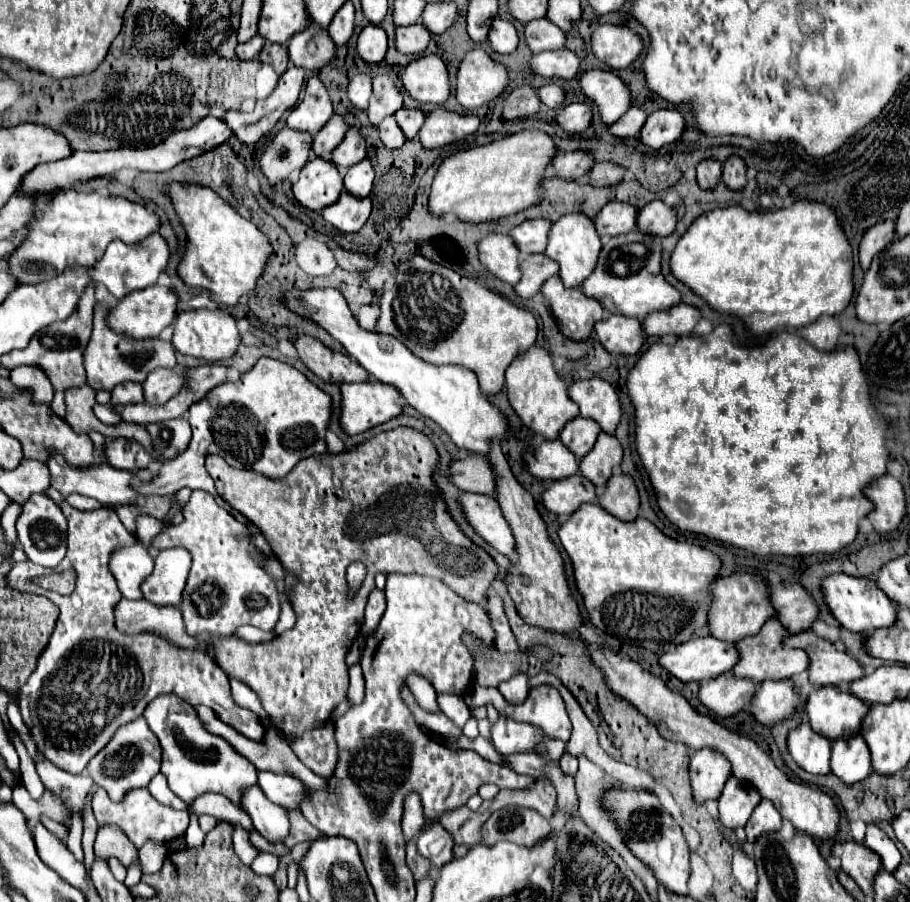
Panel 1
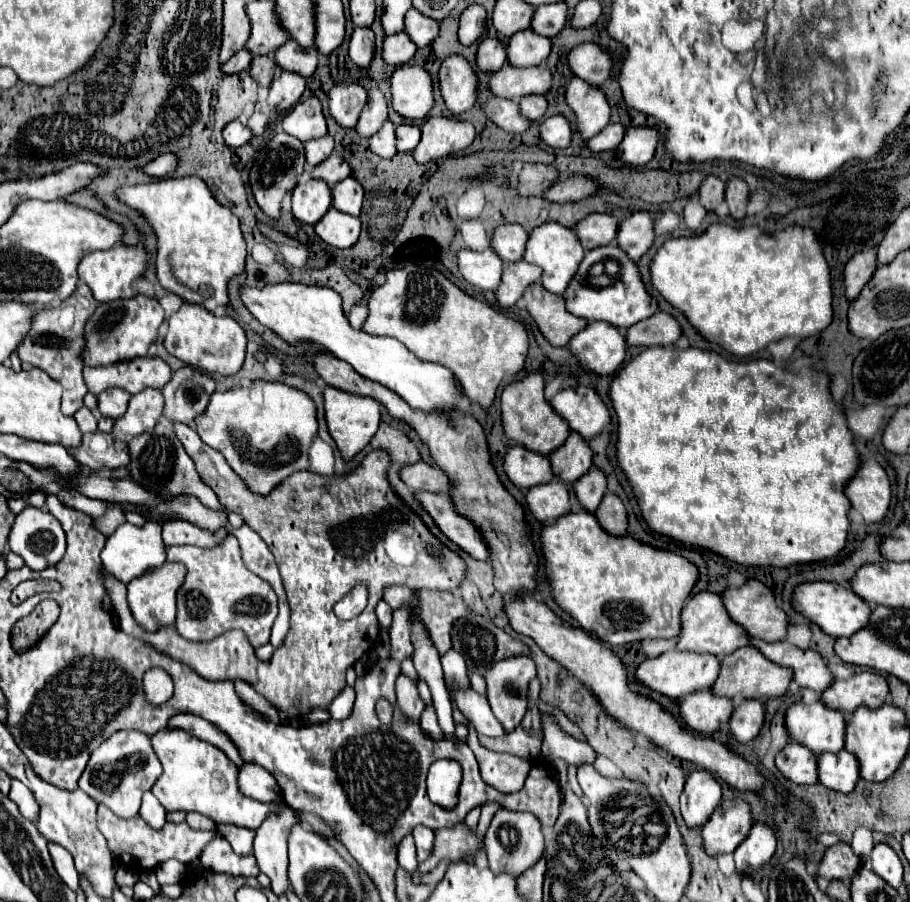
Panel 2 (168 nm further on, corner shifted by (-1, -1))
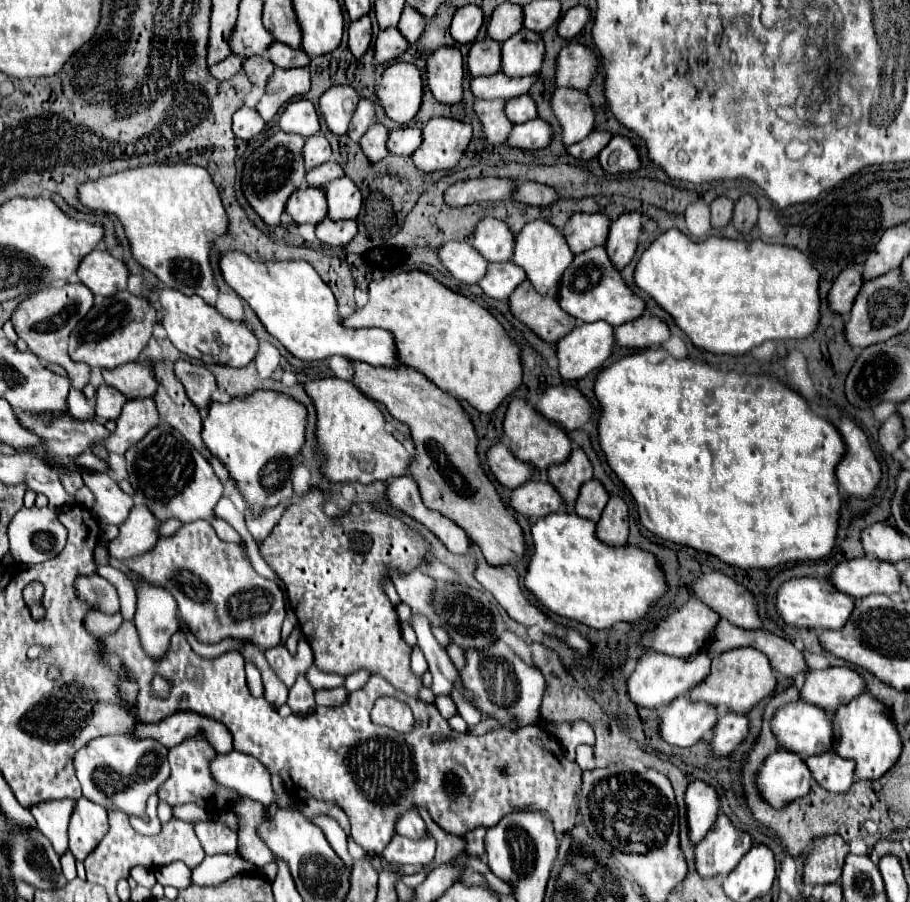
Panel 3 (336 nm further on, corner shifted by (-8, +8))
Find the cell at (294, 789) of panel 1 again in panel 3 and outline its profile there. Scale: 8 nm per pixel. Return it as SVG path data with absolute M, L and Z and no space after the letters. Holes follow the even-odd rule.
M231 751L227 755L215 757L211 771L217 783L239 791L243 797L249 797L263 805L269 805L277 799L271 789L269 769L261 761L255 761L255 757Z

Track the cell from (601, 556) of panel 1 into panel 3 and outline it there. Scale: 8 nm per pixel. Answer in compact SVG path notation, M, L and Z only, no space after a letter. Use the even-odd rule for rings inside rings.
M553 513L531 527L533 555L525 585L549 611L595 629L645 619L651 605L667 593L665 571L657 555L635 545L613 547L599 541L595 523L577 513Z

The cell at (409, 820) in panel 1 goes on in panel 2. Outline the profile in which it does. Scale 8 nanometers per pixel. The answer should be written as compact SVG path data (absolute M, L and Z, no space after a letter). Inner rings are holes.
M406 836L398 844L398 866L402 866L410 874L414 874L414 870L418 868L418 862L416 862L416 846L412 842L412 836Z

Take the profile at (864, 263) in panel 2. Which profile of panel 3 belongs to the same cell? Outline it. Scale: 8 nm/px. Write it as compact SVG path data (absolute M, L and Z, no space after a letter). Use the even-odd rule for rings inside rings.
M849 265L839 273L835 279L831 291L829 291L829 305L835 313L847 315L851 311L851 305L863 285L863 267L861 265Z

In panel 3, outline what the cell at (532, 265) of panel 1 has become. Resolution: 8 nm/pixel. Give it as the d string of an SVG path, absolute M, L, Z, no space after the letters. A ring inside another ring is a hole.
M505 261L505 263L491 263L487 275L479 281L479 285L489 297L507 301L523 279L527 279L523 269L519 269L519 265L511 265L511 261Z

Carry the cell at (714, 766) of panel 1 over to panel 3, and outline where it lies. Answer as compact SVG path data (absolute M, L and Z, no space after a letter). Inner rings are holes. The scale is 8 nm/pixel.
M697 779L689 783L685 793L685 803L687 803L687 821L689 821L691 839L699 843L717 819L719 795L715 787Z

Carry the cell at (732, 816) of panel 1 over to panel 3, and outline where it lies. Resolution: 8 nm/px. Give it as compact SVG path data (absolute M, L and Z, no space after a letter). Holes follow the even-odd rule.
M719 813L707 837L695 847L697 871L703 877L731 873L741 857L751 849L751 835L737 827L725 813Z

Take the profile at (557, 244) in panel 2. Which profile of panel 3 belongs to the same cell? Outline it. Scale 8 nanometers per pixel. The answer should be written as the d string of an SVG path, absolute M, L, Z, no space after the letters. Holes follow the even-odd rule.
M535 219L531 223L527 223L515 237L515 253L513 253L513 261L523 267L527 271L529 281L535 285L535 289L539 293L545 295L557 295L559 291L559 281L567 269L567 265L571 265L573 261L573 253L567 245L567 239L563 237L561 229L551 225L549 221L543 219Z

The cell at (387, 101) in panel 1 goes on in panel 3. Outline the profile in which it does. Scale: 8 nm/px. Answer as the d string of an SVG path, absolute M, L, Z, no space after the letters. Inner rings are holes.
M361 99L359 101L357 111L355 111L355 115L351 119L351 125L349 125L349 131L347 131L347 135L353 141L361 141L365 131L371 125L375 125L375 109L377 109L377 101L375 99Z

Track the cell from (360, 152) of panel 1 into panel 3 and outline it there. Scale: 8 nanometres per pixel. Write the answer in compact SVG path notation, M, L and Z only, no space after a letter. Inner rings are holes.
M327 161L327 163L323 163L323 165L315 167L315 169L311 169L305 179L307 179L307 183L313 185L313 187L323 187L323 185L327 185L329 181L339 179L339 177L343 177L341 165L335 163L335 161Z

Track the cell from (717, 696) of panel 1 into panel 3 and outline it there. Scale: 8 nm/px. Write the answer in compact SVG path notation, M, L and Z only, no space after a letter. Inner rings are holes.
M677 697L667 709L659 711L661 737L679 747L691 747L697 741L709 741L717 721L717 709L703 705L703 701L687 701Z

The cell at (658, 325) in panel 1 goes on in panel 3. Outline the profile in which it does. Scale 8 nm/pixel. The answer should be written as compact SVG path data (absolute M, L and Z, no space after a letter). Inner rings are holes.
M643 315L643 317L623 323L623 325L619 325L619 329L615 329L617 345L629 347L629 349L657 347L657 345L665 343L669 337L671 337L669 325L665 321L661 321L659 317Z

